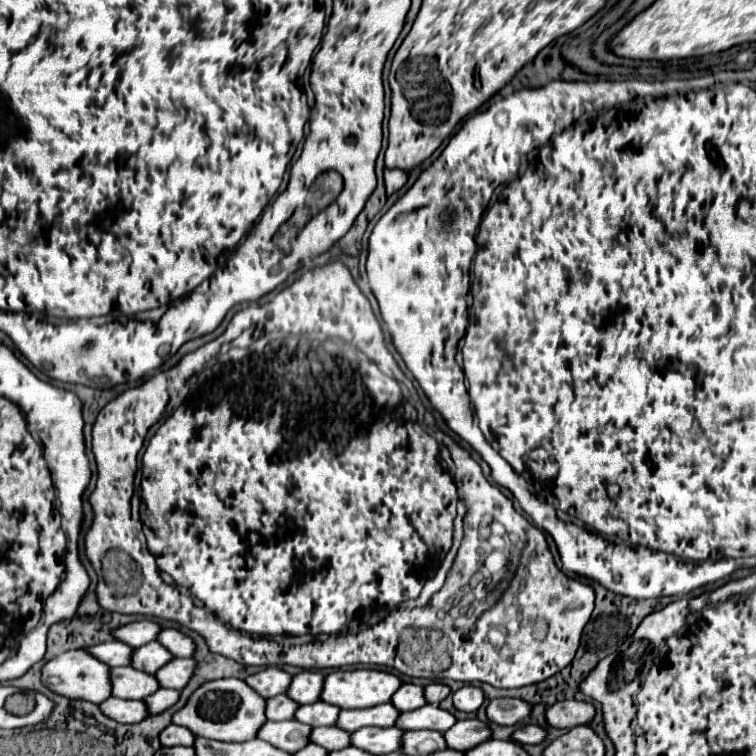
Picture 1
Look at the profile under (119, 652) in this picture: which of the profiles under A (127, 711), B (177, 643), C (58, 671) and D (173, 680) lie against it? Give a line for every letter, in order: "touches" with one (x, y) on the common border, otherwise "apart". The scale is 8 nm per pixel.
A: apart
B: apart
C: touches (98, 658)
D: apart

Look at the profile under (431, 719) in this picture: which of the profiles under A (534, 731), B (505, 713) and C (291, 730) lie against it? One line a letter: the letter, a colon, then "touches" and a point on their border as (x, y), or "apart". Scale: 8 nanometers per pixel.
A: apart
B: apart
C: apart

